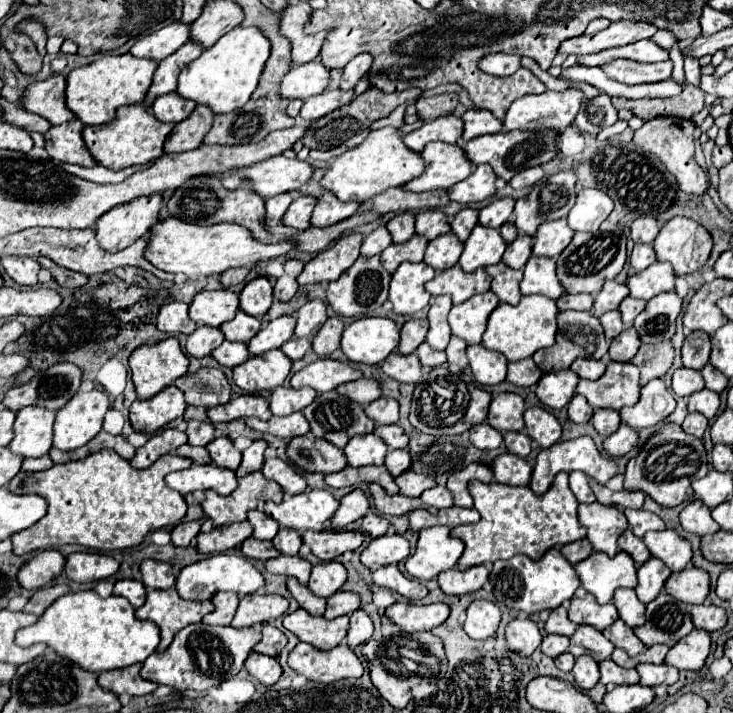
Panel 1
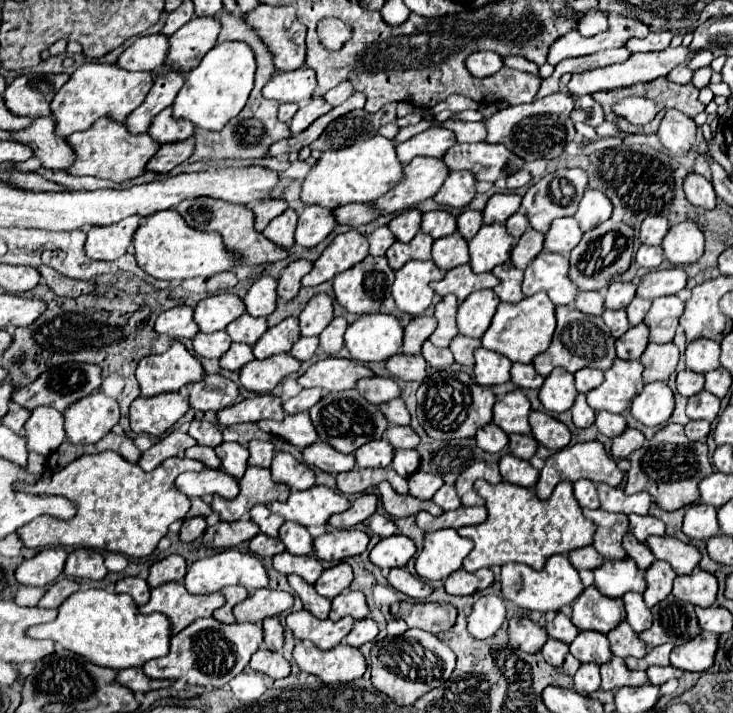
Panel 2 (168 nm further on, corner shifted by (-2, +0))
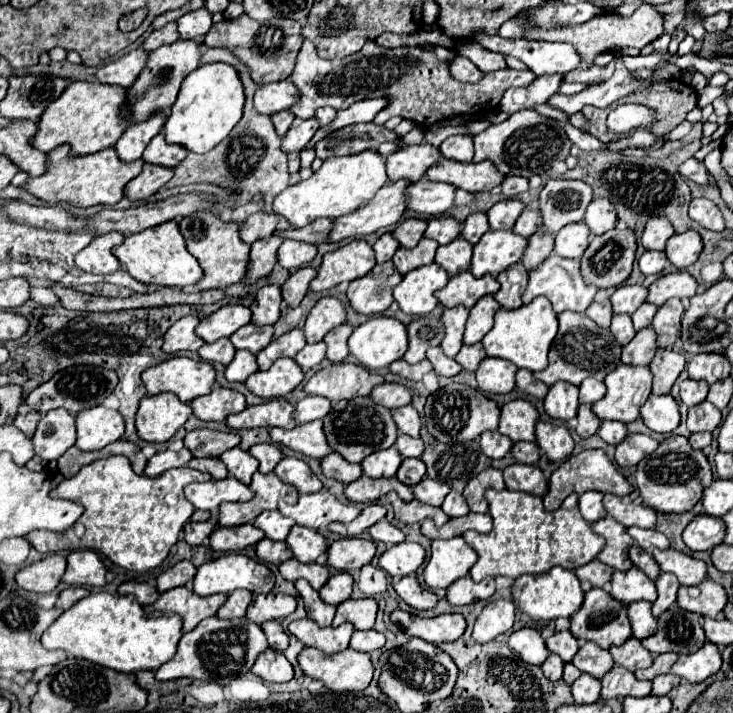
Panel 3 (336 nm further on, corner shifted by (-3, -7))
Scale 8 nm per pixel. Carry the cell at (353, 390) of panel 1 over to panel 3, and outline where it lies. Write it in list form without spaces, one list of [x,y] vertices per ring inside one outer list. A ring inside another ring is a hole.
[[[381,384],[381,386],[377,386],[373,392],[371,392],[371,398],[377,402],[377,404],[381,404],[381,406],[385,406],[385,408],[389,408],[389,410],[397,410],[397,408],[401,408],[401,406],[407,406],[407,404],[411,404],[411,392],[403,386],[403,384]]]

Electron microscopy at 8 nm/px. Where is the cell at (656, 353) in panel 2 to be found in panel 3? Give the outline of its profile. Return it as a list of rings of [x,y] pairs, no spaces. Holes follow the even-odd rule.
[[[657,350],[649,368],[653,372],[653,394],[669,394],[673,382],[685,368],[685,358],[673,350]]]

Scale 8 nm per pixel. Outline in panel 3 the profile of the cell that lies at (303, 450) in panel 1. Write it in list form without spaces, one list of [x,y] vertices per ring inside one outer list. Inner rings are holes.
[[[331,452],[327,458],[321,460],[321,470],[325,476],[329,478],[335,478],[343,484],[349,484],[349,482],[355,482],[361,478],[361,464],[351,464],[347,462],[343,456],[339,456],[337,452]]]

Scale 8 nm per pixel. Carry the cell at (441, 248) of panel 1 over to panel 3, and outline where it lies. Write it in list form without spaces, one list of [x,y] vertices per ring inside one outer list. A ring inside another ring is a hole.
[[[459,236],[459,238],[455,238],[455,242],[437,248],[435,262],[437,262],[443,270],[447,270],[449,276],[455,276],[455,274],[459,274],[459,272],[469,270],[471,254],[473,254],[473,244],[469,244],[467,240],[463,240],[463,238]]]

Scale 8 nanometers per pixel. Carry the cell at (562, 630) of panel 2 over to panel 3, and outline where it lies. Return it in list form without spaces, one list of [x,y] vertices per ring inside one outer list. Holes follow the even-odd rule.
[[[555,632],[553,636],[547,638],[547,648],[549,652],[563,658],[563,662],[571,662],[579,650],[579,642],[571,632]]]

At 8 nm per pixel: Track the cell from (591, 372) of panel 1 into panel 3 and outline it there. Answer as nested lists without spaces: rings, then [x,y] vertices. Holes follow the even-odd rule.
[[[587,378],[581,384],[581,394],[579,394],[579,404],[593,404],[597,400],[601,400],[605,396],[607,388],[603,382],[595,380],[595,378]]]

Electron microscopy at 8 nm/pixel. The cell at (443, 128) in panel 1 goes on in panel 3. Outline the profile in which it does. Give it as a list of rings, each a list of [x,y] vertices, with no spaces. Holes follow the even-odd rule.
[[[427,142],[419,146],[399,148],[385,158],[387,176],[391,182],[397,182],[397,180],[417,182],[427,172],[427,168],[433,166],[439,158],[441,158],[439,150]]]

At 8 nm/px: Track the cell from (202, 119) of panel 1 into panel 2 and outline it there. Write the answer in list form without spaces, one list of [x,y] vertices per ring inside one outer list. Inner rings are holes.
[[[194,135],[182,143],[166,143],[158,149],[158,153],[148,161],[146,169],[156,171],[156,173],[168,173],[182,161],[186,161],[194,153]]]

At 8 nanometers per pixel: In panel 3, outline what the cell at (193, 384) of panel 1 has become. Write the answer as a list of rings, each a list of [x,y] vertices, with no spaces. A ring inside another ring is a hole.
[[[215,386],[211,394],[195,398],[191,402],[191,408],[193,408],[193,414],[199,420],[221,422],[229,414],[241,412],[247,406],[245,406],[245,396],[243,394],[239,394],[235,390],[229,390],[229,388],[223,388],[223,386]]]

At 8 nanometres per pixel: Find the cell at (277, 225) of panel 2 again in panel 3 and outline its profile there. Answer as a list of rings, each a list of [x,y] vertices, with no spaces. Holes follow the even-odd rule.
[[[273,234],[271,238],[263,238],[255,244],[251,244],[249,266],[247,266],[247,274],[243,278],[243,284],[255,284],[257,280],[271,274],[271,270],[277,264],[277,248],[281,246],[281,242],[283,240]]]

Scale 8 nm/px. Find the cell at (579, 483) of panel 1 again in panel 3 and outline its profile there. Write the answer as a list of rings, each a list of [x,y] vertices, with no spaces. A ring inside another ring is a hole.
[[[585,492],[579,496],[579,510],[587,522],[593,524],[607,516],[607,510],[601,500],[603,500],[603,494],[599,492]]]

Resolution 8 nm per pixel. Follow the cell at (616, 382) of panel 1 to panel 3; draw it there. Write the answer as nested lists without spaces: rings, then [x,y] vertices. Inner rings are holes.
[[[621,364],[619,368],[615,368],[611,374],[607,374],[605,384],[607,384],[607,394],[605,398],[601,398],[599,402],[593,404],[593,412],[597,416],[623,416],[623,418],[615,418],[619,422],[633,422],[639,418],[639,408],[645,404],[645,400],[651,394],[651,370],[647,366],[627,366]]]

